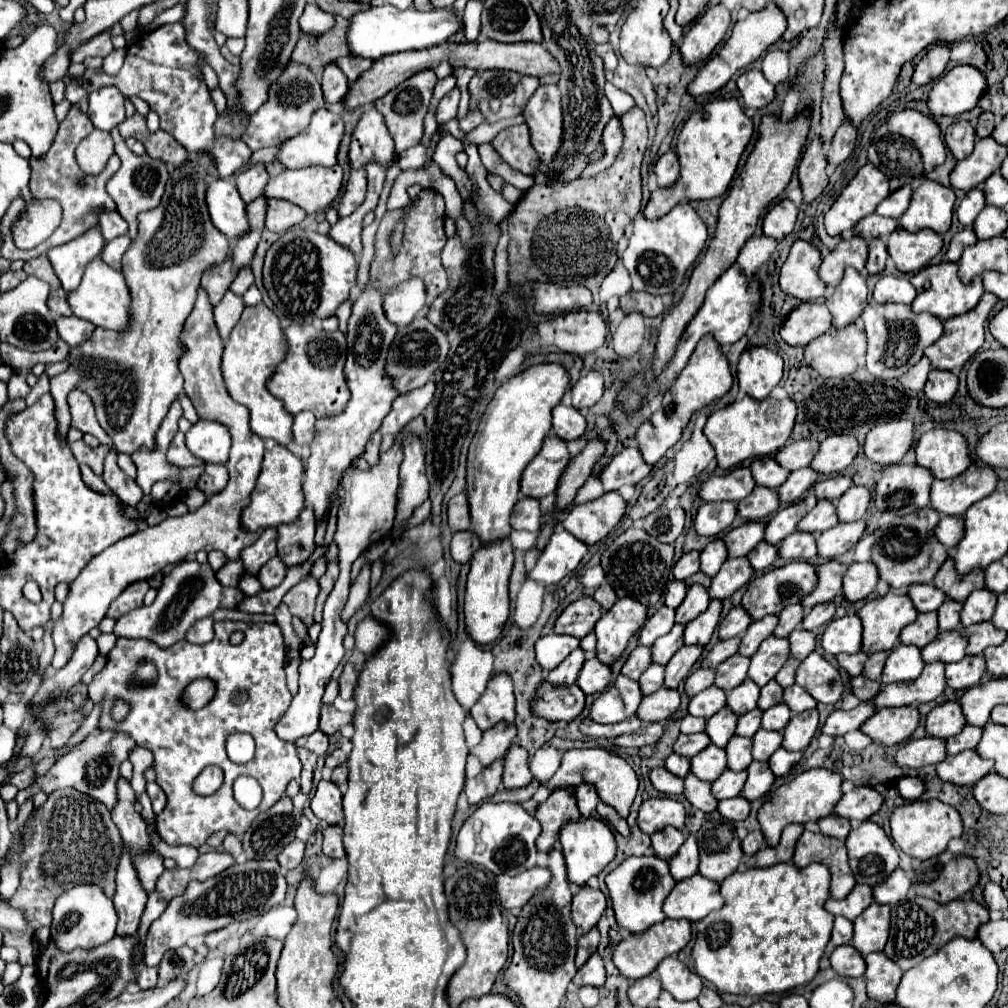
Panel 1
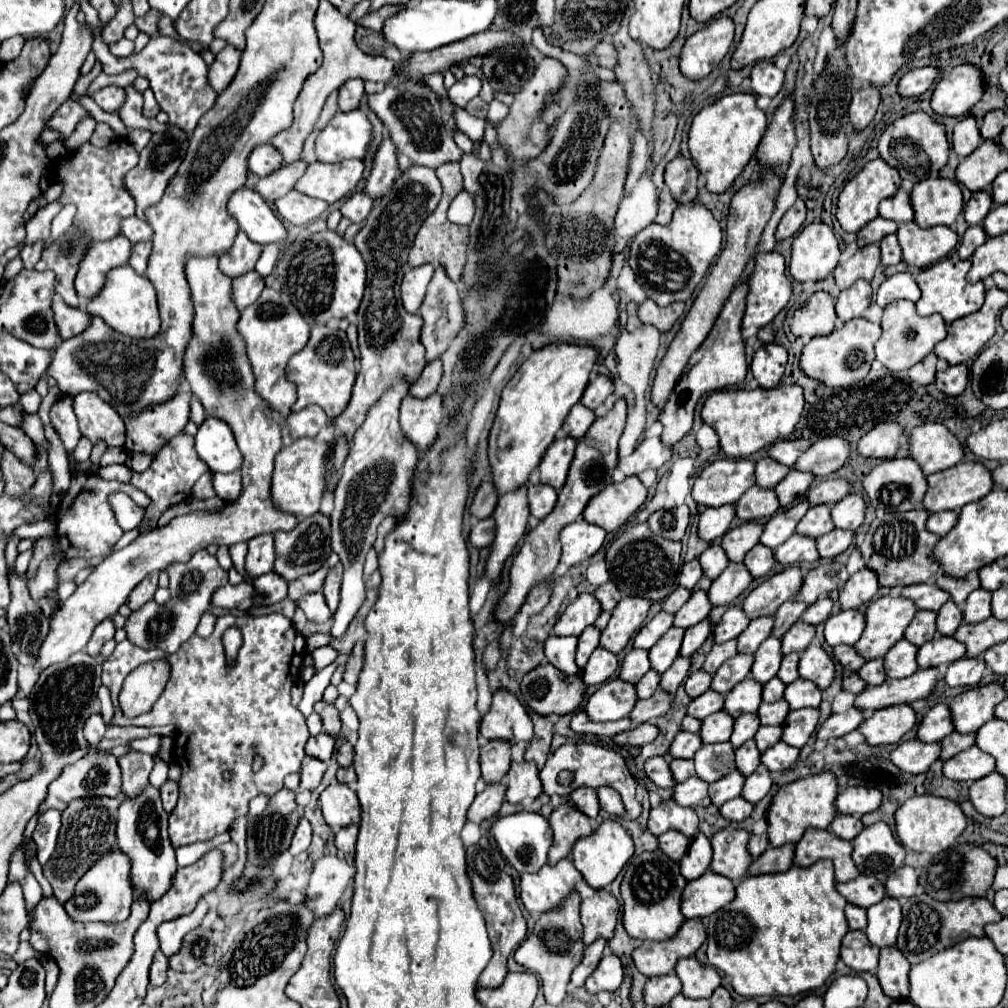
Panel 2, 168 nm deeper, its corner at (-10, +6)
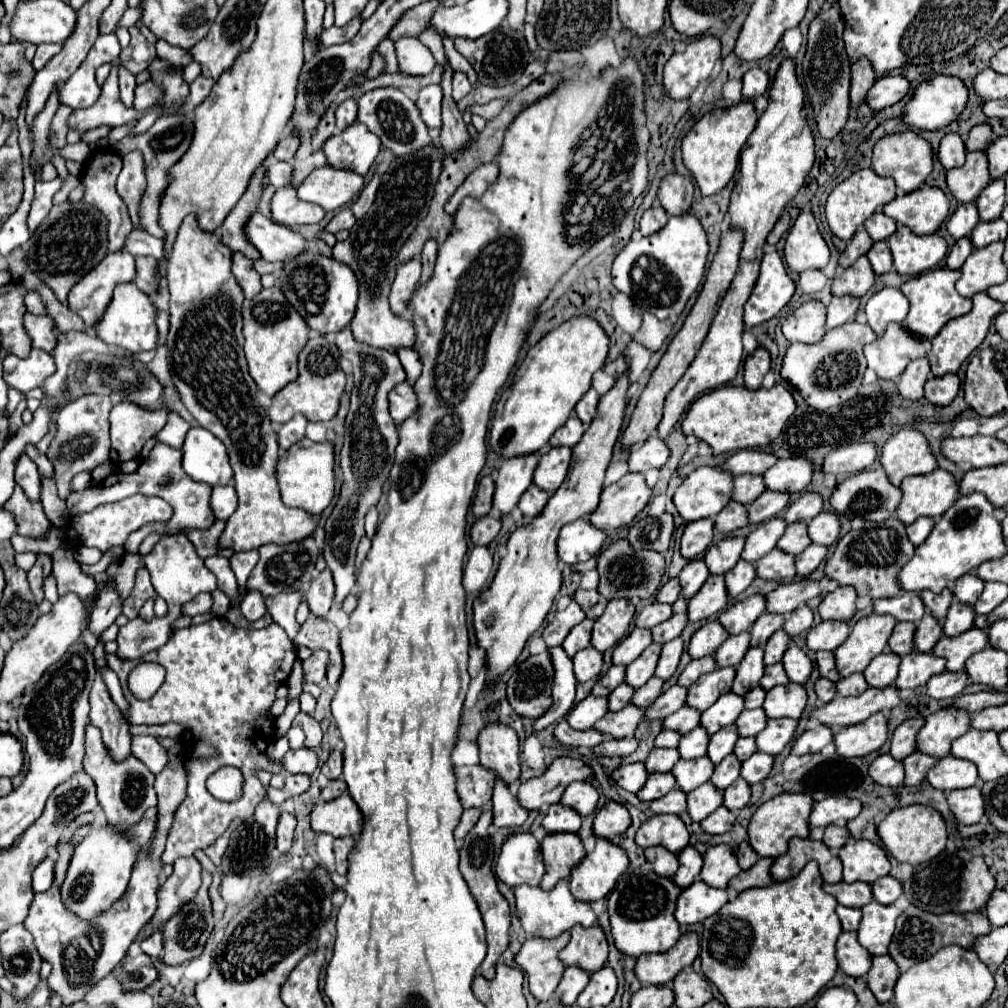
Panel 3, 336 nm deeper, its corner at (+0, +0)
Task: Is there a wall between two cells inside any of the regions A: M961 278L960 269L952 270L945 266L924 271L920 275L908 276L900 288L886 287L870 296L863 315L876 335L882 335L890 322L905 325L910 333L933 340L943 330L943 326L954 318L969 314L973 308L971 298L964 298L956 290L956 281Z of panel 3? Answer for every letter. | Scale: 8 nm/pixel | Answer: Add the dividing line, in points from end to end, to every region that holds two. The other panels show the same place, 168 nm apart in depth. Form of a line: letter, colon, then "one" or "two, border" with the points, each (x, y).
A: two, border (900, 288), (901, 293), (909, 304), (903, 324)

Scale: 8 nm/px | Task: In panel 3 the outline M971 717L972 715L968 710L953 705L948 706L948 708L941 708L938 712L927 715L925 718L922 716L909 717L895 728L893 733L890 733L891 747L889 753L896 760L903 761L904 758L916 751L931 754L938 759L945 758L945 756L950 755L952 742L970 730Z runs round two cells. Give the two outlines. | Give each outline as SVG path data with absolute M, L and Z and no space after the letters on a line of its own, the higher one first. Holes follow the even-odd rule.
M957 706L927 715L917 736L918 751L942 759L950 755L952 742L970 730L972 715Z
M922 716L909 717L900 724L893 733L890 733L891 747L890 755L896 760L903 760L908 755L918 751L917 736L922 730L926 719Z

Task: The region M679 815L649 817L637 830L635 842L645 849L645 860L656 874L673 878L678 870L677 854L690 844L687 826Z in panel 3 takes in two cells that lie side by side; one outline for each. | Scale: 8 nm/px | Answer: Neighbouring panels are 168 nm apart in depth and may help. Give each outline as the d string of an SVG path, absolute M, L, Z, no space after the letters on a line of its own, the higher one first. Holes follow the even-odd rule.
M679 815L651 816L637 830L635 842L644 849L664 846L672 854L679 854L690 844L689 831L682 821Z
M652 846L645 849L645 860L656 874L666 878L673 878L679 867L677 854L672 854L664 846Z

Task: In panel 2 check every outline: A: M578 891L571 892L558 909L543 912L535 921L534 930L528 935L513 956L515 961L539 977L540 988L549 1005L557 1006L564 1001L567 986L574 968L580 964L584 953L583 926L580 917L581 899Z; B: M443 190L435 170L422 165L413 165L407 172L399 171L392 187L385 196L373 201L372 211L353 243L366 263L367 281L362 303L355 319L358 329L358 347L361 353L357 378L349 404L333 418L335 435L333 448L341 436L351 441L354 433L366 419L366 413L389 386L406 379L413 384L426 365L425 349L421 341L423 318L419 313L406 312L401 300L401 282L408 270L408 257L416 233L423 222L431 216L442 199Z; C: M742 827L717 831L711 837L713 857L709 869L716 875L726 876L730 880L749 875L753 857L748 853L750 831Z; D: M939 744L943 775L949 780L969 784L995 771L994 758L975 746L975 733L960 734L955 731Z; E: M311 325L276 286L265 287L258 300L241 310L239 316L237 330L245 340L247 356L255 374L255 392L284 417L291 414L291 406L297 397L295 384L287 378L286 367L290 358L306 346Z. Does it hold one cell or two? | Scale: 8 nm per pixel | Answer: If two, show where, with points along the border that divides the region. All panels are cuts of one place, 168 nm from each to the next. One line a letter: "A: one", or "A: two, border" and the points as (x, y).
A: one
B: one
C: one
D: two, border (974, 745), (958, 753), (942, 762)
E: one

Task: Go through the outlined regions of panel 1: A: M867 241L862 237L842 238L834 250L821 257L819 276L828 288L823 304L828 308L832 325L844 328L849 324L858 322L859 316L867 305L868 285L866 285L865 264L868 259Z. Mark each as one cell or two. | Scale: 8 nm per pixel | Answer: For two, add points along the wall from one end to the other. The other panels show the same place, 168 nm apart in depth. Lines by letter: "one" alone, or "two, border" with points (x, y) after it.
A: two, border (865, 273), (849, 266), (843, 272), (839, 282), (828, 290)

